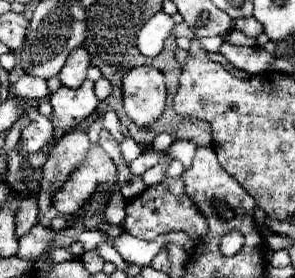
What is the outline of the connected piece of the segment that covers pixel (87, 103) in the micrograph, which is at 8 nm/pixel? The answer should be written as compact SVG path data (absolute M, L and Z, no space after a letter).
M85 79L81 87L69 89L65 85L59 87L57 93L51 95L51 123L55 129L71 129L73 125L79 125L83 119L87 119L91 113L97 111L99 99L93 91L93 81Z

